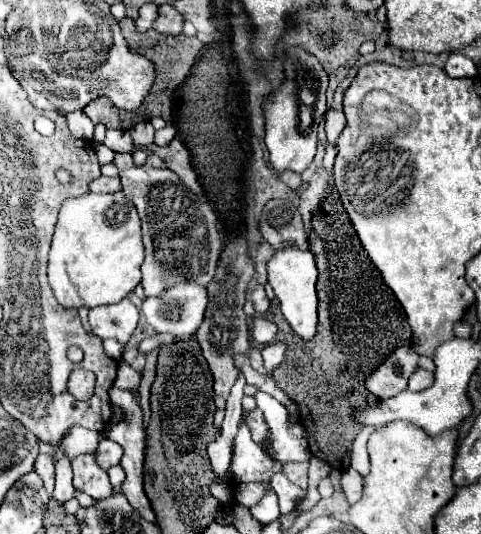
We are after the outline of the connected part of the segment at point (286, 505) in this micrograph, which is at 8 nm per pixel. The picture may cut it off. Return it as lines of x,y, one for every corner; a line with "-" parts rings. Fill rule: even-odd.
276,473
276,475
270,479
270,485
272,485
272,489
274,489
276,495
278,495
280,513
292,511
292,509
296,507
296,501
306,495
304,489
300,489
300,487
294,485
294,483
290,483
284,473

